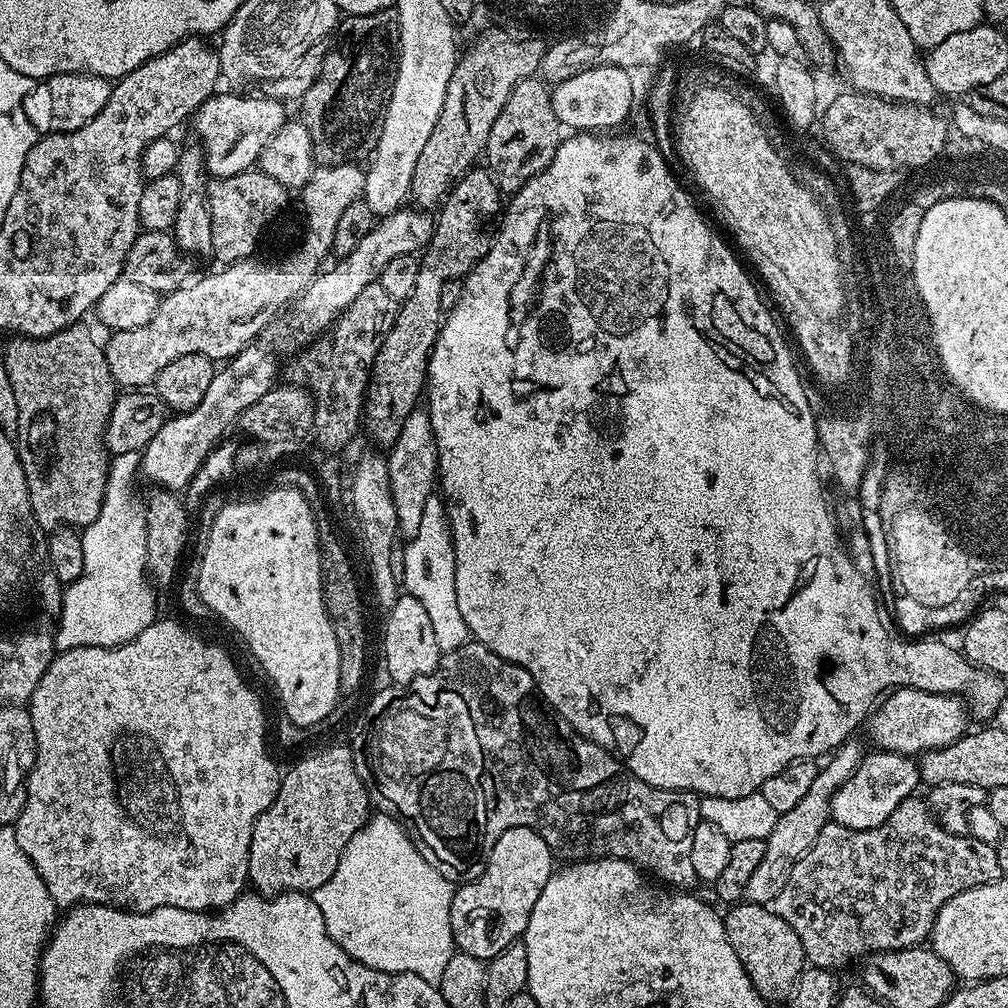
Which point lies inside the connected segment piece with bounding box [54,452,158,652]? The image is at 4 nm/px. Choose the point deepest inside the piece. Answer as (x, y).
(111, 602)

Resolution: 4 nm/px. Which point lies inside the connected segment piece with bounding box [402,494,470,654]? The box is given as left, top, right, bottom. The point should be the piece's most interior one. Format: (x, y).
(429, 563)

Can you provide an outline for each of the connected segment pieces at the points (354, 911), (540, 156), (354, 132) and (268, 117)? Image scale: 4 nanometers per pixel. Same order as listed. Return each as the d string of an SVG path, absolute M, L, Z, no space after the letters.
M376 814L350 838L338 866L332 870L330 882L318 886L311 898L318 910L322 910L322 922L326 922L330 938L334 938L350 958L374 970L418 974L418 978L439 985L452 953L457 951L450 926L453 891L454 885L418 854L408 831L392 816Z
M540 78L518 82L491 127L489 141L483 150L483 155L488 158L486 167L496 179L501 193L515 194L530 182L530 178L545 172L561 139L562 126L558 122L558 114L554 114L549 85Z
M395 7L341 19L335 40L314 86L298 104L299 119L310 134L312 159L320 166L364 162L376 151L400 61L400 23Z
M221 91L214 94L194 113L198 143L204 149L204 161L212 178L233 176L249 171L259 161L262 150L280 132L286 123L285 105L279 100L269 100L263 94L257 96L231 96Z

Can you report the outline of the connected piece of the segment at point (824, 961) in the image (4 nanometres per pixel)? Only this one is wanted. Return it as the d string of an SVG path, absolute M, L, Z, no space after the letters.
M909 798L901 802L898 810L894 810L894 814L890 814L890 818L886 818L886 822L882 822L882 826L874 826L870 830L850 830L835 822L828 823L818 834L818 838L810 846L806 855L801 856L790 870L790 874L786 878L786 886L782 886L782 894L778 894L778 898L772 900L770 907L778 914L778 918L782 918L782 922L786 922L790 926L790 930L794 930L794 934L798 934L798 938L802 942L805 961L811 967L837 970L836 968L846 967L851 960L858 959L857 961L859 961L861 958L871 956L874 952L893 952L923 945L931 937L938 910L942 910L942 906L946 902L950 902L950 898L954 898L954 894L1000 879L1002 873L998 854L991 843L988 845L984 840L971 840L968 834L947 832L933 816L927 799L916 799Z

